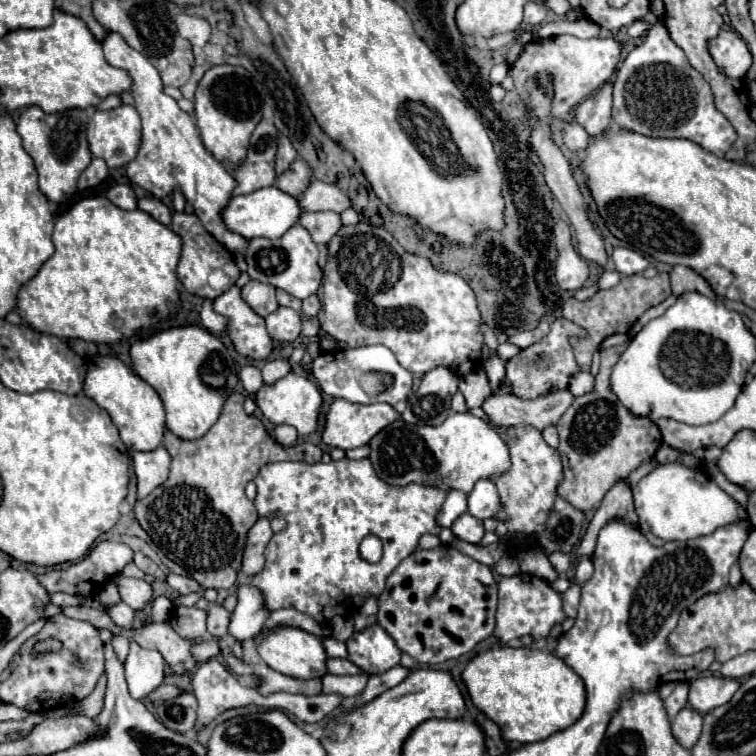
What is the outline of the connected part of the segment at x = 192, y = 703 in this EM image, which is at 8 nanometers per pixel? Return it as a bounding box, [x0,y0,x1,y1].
[157,691,197,733]

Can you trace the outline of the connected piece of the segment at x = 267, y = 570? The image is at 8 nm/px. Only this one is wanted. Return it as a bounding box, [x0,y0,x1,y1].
[251,459,447,621]

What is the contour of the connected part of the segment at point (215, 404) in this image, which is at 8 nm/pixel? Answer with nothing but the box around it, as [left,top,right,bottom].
[131,325,237,439]

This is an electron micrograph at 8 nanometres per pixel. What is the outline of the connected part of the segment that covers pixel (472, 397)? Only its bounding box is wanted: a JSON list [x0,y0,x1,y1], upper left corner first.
[459,369,492,409]

